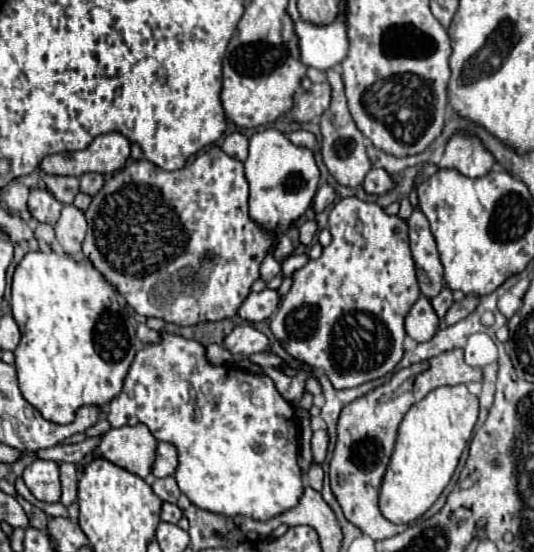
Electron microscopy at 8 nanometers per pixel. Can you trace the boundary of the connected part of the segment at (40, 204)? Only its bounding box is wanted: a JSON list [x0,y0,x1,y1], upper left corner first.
[28,187,62,225]

